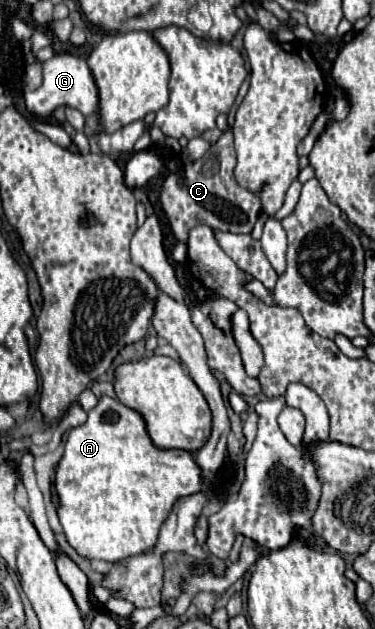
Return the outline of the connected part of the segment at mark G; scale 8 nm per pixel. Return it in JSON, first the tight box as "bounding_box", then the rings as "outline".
{"bounding_box":[25,53,99,119],"outline":[[[59,53],[53,55],[49,61],[43,63],[43,83],[39,85],[39,89],[29,91],[25,95],[25,107],[29,113],[41,117],[41,119],[49,119],[53,115],[55,109],[65,109],[65,107],[73,107],[77,111],[81,111],[85,117],[95,117],[99,115],[99,91],[95,85],[95,79],[87,67],[87,61],[69,53]]]}

